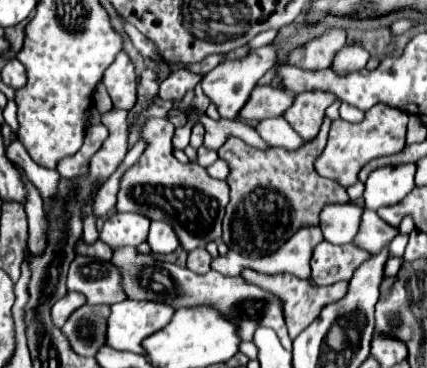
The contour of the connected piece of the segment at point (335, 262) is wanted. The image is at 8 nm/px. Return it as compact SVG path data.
M323 240L313 250L311 280L317 286L329 286L339 280L349 282L353 272L371 256L373 256L371 252L367 252L355 244L335 246L335 244L329 244L327 240Z

